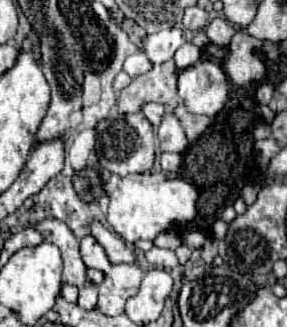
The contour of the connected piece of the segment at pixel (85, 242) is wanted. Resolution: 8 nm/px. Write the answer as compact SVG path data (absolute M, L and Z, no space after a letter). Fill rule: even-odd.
M85 235L81 239L81 257L83 257L83 263L91 269L99 269L105 275L111 271L111 263L109 263L103 247L91 235Z

